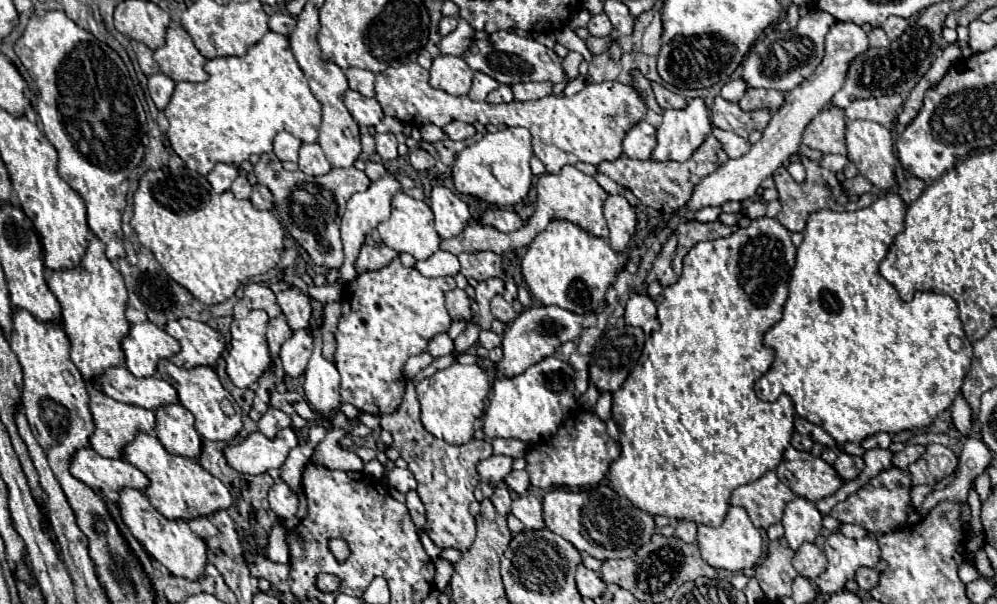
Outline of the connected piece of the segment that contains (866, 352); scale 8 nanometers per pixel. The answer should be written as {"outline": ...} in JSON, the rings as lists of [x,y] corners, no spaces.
{"outline":[[[885,194],[881,198],[877,198],[871,206],[857,210],[857,212],[833,212],[833,210],[819,210],[813,212],[807,220],[807,228],[805,228],[805,240],[803,244],[797,248],[797,264],[793,268],[791,274],[791,282],[789,282],[789,298],[783,306],[783,316],[781,320],[771,326],[765,336],[763,342],[775,350],[775,362],[771,364],[771,368],[767,370],[767,374],[755,382],[755,392],[761,400],[767,402],[775,402],[779,398],[779,394],[789,394],[795,410],[801,418],[821,426],[825,432],[829,432],[837,444],[845,444],[845,442],[855,442],[859,444],[861,440],[865,440],[867,436],[873,436],[877,432],[887,432],[887,434],[897,434],[903,430],[915,430],[915,428],[923,428],[927,424],[931,424],[941,412],[945,412],[955,396],[961,392],[961,384],[963,378],[967,376],[969,368],[971,368],[971,360],[973,360],[973,346],[965,336],[963,324],[959,320],[959,310],[957,310],[957,302],[951,296],[945,294],[935,294],[935,292],[919,292],[917,298],[913,298],[911,302],[903,302],[897,294],[897,290],[879,274],[879,264],[885,258],[889,246],[893,244],[895,236],[905,228],[905,204],[901,200],[899,194]]]}

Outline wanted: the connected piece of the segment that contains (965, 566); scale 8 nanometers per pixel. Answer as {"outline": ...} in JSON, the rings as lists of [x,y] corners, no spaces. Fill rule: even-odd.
{"outline":[[[963,562],[961,566],[959,566],[959,578],[961,578],[961,582],[973,582],[973,580],[977,580],[979,578],[979,574],[977,574],[977,570],[969,564],[969,562]]]}

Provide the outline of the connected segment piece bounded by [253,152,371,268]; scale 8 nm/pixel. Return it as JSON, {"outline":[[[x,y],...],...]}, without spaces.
{"outline":[[[273,152],[261,156],[257,166],[253,168],[253,174],[257,176],[259,184],[271,190],[273,204],[283,220],[283,226],[307,250],[311,260],[317,266],[339,268],[343,264],[339,226],[341,226],[341,216],[345,212],[345,202],[355,192],[369,188],[371,180],[367,178],[367,174],[357,168],[331,168],[325,176],[317,176],[317,178],[303,174],[301,170],[287,172],[283,170],[279,158]]]}

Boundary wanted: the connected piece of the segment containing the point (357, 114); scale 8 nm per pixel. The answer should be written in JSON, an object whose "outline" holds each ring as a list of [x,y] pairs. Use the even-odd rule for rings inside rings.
{"outline":[[[355,90],[345,92],[345,106],[349,114],[361,124],[361,126],[377,126],[383,120],[383,110],[375,98],[361,96]]]}

